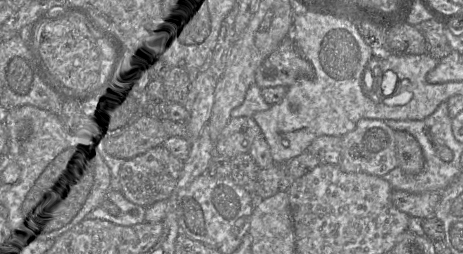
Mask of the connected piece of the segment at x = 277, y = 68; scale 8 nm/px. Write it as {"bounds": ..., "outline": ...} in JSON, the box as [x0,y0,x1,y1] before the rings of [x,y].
{"bounds":[254,37,314,88],"outline":[[[285,37],[255,72],[254,83],[262,88],[288,88],[299,78],[312,78],[314,69],[299,52],[291,37]]]}

